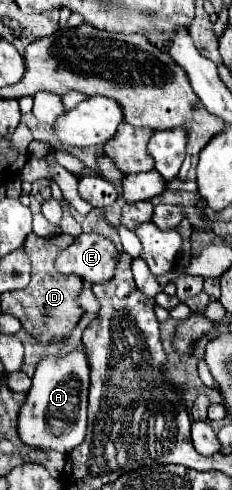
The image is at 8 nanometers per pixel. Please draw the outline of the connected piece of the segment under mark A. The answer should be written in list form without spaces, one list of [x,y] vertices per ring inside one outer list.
[[[77,347],[67,355],[45,355],[35,367],[33,385],[19,415],[19,437],[23,443],[65,455],[83,443],[87,431],[87,391],[89,361],[83,347]]]

